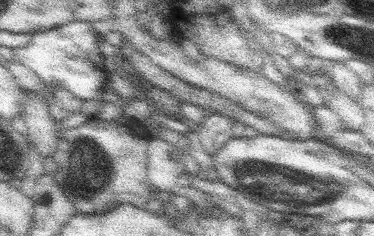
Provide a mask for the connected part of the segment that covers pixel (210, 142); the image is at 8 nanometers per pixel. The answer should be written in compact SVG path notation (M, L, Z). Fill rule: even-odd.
M211 112L211 116L207 116L201 124L193 126L193 130L199 134L203 150L213 156L221 146L225 146L233 138L231 126L233 126L231 118L223 118L221 114Z

